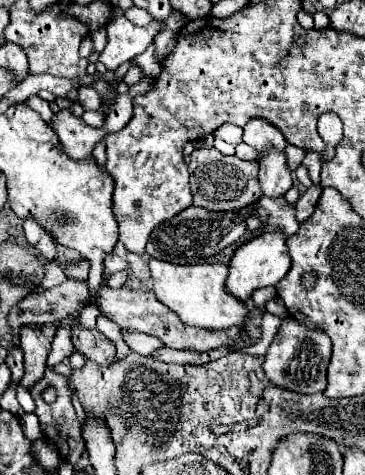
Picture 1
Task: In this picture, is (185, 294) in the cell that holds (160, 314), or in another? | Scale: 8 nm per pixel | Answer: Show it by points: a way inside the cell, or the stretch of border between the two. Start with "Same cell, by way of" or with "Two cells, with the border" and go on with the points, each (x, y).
Two cells, with the border (151, 289), (168, 309), (171, 309), (178, 315), (184, 325), (213, 330), (229, 329), (233, 326), (240, 326), (245, 329)

